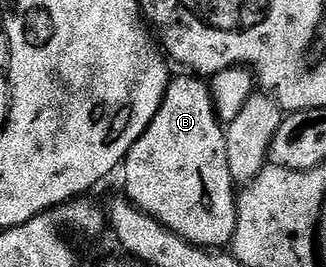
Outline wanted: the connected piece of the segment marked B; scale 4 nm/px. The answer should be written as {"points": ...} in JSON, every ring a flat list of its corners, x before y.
{"points":[[187,77,191,78,168,81,167,95,163,97,157,116,127,154,125,194,138,210,144,210,149,217,156,218,165,229,173,231,186,242,204,248,227,248,235,235,239,215,237,183,229,172,227,159,227,136,215,114,210,85,202,77]]}

